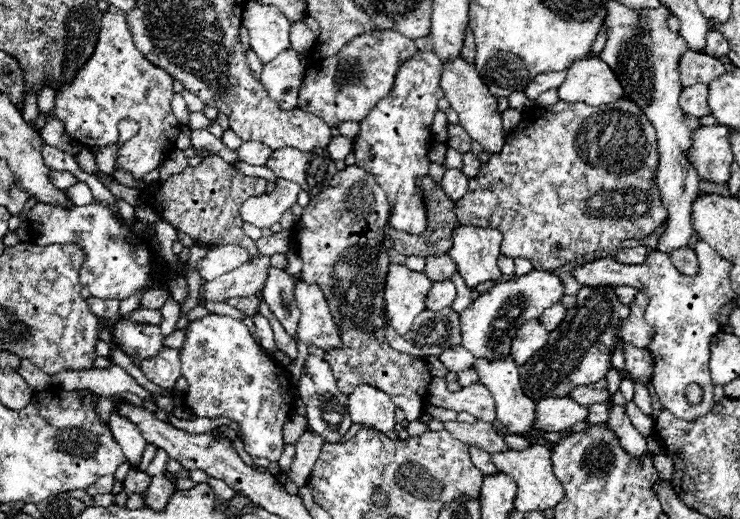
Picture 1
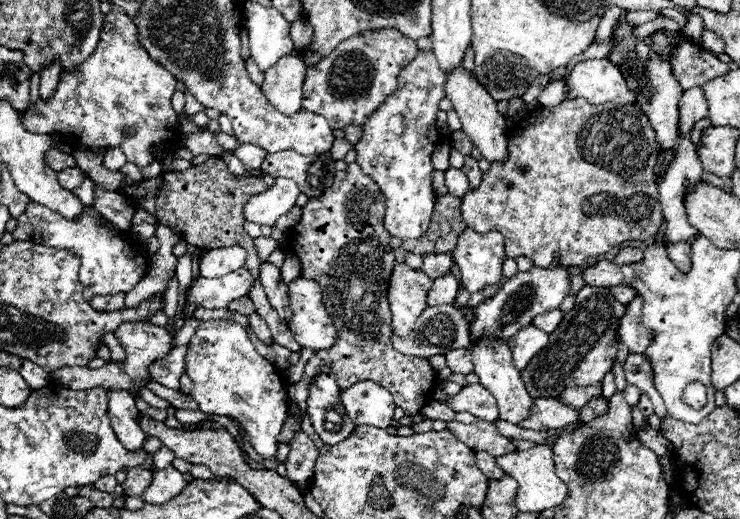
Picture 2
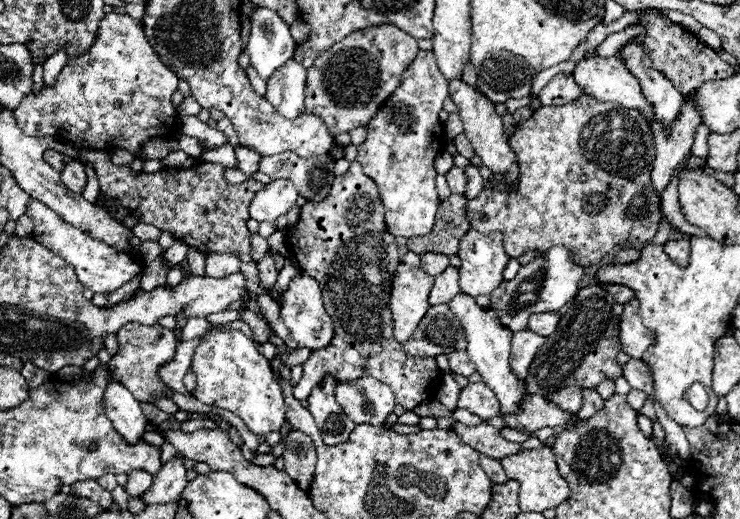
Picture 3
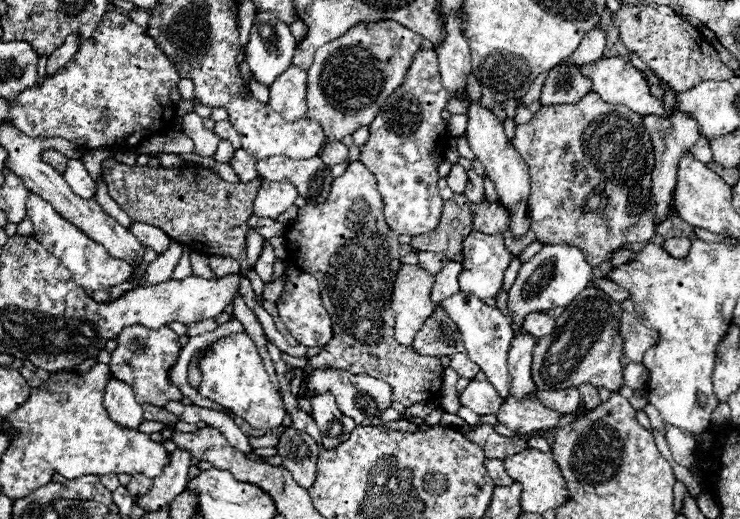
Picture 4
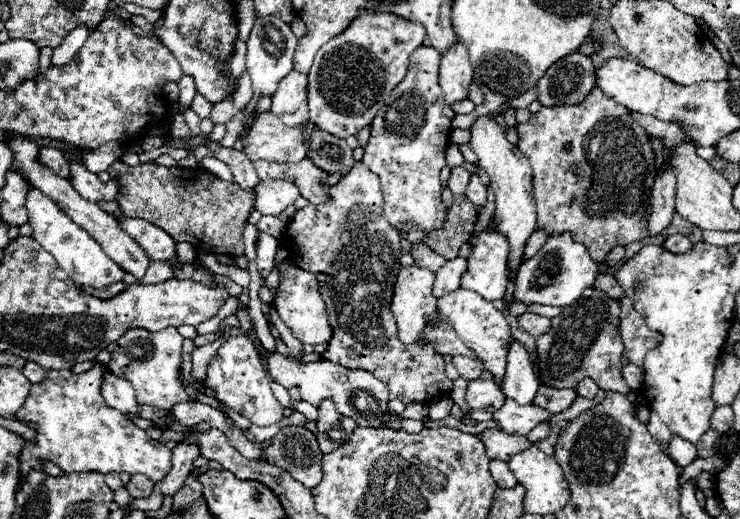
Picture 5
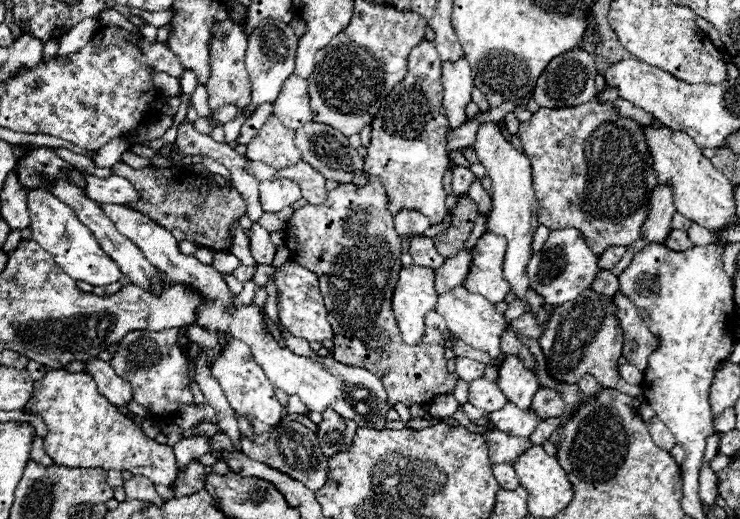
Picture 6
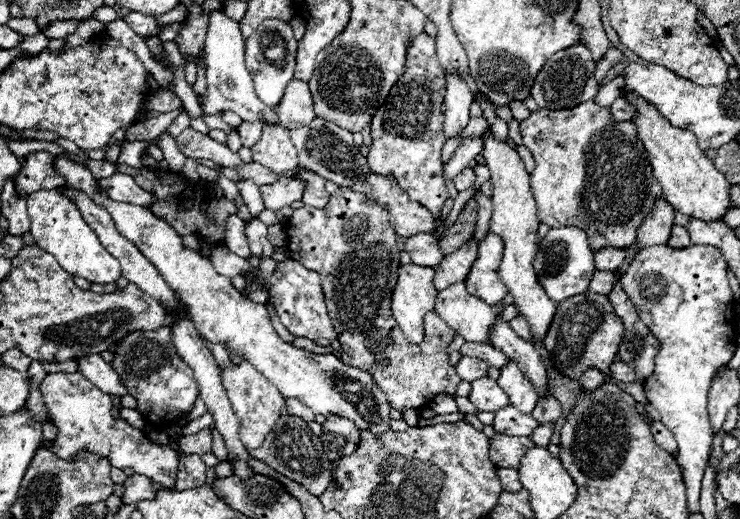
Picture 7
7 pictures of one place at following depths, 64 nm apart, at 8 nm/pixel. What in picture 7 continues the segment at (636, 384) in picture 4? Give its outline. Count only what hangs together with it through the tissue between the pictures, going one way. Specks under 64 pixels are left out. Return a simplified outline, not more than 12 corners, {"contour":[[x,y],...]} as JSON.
{"contour":[[624,362],[610,366],[612,378],[636,382],[634,370]]}

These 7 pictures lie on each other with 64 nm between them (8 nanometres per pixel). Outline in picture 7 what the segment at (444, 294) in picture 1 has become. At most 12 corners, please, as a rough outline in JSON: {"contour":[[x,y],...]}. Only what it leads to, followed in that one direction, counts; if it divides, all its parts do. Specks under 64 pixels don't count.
{"contour":[[468,240],[438,264],[436,290],[466,280],[478,244]]}

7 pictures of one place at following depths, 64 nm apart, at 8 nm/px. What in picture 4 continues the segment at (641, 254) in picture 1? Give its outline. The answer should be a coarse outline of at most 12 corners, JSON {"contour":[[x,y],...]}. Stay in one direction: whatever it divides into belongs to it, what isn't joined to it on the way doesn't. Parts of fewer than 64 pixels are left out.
{"contour":[[616,250],[610,258],[612,266],[626,264],[634,260],[634,252]]}

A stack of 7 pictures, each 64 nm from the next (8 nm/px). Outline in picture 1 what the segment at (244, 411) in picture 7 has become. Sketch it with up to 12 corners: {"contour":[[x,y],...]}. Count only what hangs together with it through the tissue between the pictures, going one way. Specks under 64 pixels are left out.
{"contour":[[210,314],[180,350],[184,406],[278,462],[292,384],[248,326]]}

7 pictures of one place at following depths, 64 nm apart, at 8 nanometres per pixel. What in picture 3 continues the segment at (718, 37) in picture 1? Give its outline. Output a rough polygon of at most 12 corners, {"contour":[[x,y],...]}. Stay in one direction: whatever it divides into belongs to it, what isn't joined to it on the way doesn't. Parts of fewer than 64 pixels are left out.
{"contour":[[704,26],[698,30],[700,38],[712,50],[722,48],[716,32]]}

